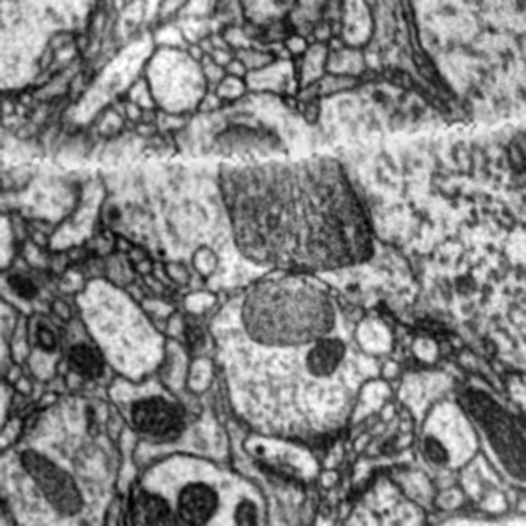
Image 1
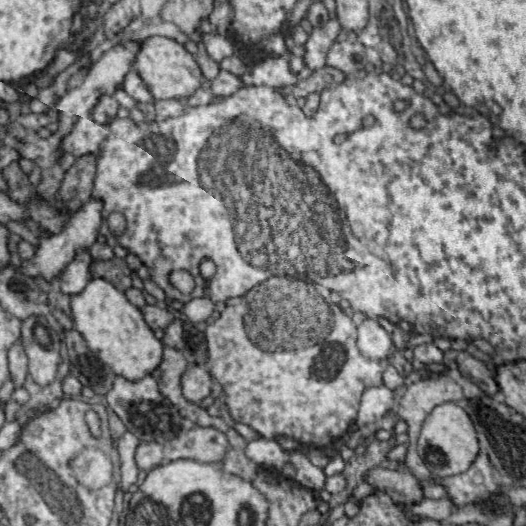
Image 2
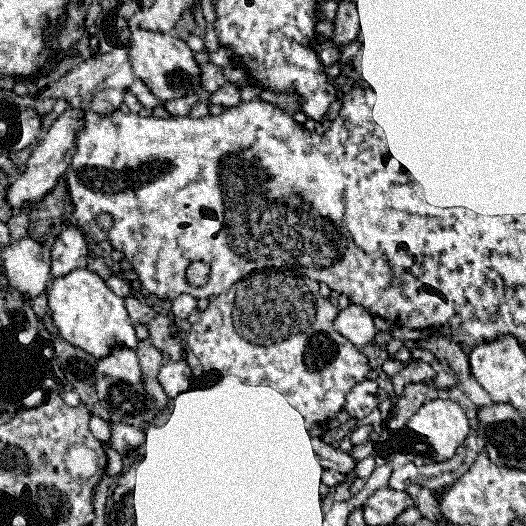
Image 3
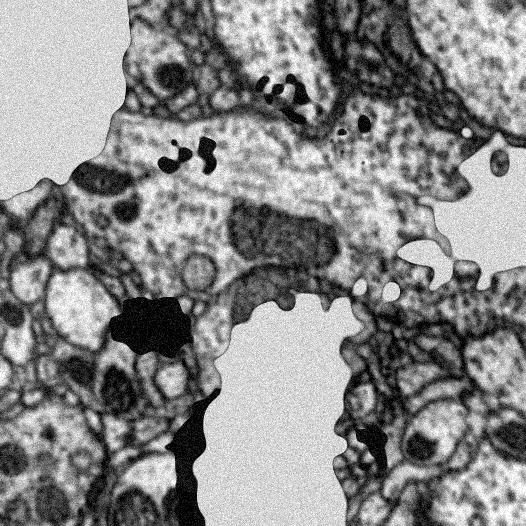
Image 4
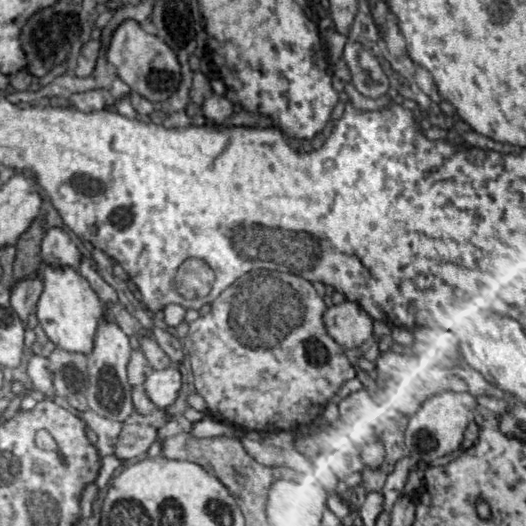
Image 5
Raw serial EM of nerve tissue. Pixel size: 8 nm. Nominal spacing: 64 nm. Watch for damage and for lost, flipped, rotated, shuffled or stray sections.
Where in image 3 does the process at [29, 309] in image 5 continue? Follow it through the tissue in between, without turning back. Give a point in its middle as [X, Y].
[28, 264]

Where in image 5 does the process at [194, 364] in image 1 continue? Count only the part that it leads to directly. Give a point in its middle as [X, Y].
[162, 387]

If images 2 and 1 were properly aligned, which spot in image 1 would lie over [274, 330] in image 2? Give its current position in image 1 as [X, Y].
[272, 324]

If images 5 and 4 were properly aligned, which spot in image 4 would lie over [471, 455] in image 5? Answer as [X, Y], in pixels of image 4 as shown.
[466, 462]

